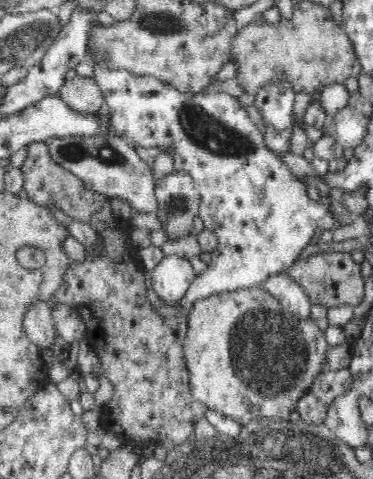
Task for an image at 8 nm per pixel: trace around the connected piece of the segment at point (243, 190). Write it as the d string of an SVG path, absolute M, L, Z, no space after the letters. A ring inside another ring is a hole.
M95 60L95 82L109 106L109 124L115 134L126 140L131 147L159 146L161 150L175 148L175 168L177 172L188 174L194 183L199 195L199 217L205 224L205 229L215 233L218 240L221 260L215 260L205 272L197 275L185 296L170 304L170 310L184 310L200 298L207 298L213 293L260 286L265 278L285 273L296 264L302 250L312 241L317 228L341 228L324 200L311 200L307 186L265 146L259 128L249 120L245 108L241 108L239 102L229 94L193 93L193 96L189 96L188 91L179 91L163 79L141 76L111 66L107 68L103 60Z

